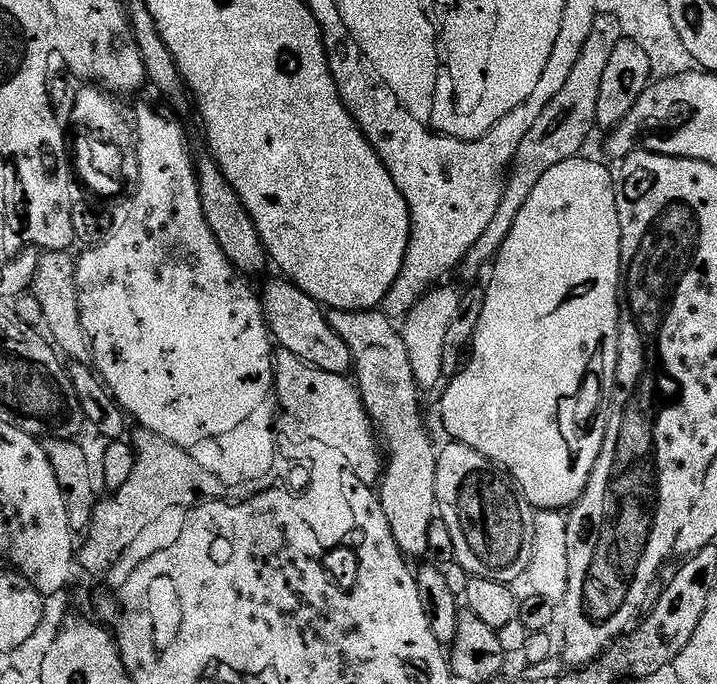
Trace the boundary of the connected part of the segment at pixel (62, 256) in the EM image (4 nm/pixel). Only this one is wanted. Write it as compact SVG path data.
M71 251L44 252L36 261L36 277L32 280L30 292L36 296L38 306L42 306L43 327L48 328L47 335L51 343L69 361L88 362L92 360L92 343L82 330L82 318L76 297L76 260L72 255Z

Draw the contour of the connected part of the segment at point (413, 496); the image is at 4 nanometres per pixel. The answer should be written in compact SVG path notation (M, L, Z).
M332 310L327 317L338 338L350 348L354 383L360 389L364 407L378 429L378 440L386 453L386 471L378 485L378 495L382 514L386 514L386 522L390 522L390 534L394 534L394 542L398 542L405 557L427 557L426 534L430 534L430 522L438 516L438 448L432 445L432 436L420 413L422 392L416 387L414 370L410 370L410 354L406 354L401 329L380 310Z

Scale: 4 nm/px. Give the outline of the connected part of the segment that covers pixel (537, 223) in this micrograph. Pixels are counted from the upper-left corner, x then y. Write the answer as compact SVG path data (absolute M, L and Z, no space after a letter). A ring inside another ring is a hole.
M583 155L570 158L566 162L558 162L551 170L542 174L538 186L526 198L526 206L518 210L518 218L514 218L514 226L502 242L500 251L491 265L492 277L484 288L484 305L482 318L478 318L478 330L472 335L470 353L472 361L455 373L452 381L447 381L443 389L444 397L440 400L440 416L444 419L444 428L451 439L458 444L465 444L487 460L499 466L514 481L525 500L533 509L557 510L571 509L580 501L580 495L590 482L590 474L598 462L598 454L604 445L608 419L612 413L612 397L616 394L616 367L618 366L618 334L620 333L620 314L622 311L622 269L620 267L620 239L622 226L616 201L616 181L613 169L599 164L596 160L584 160Z

